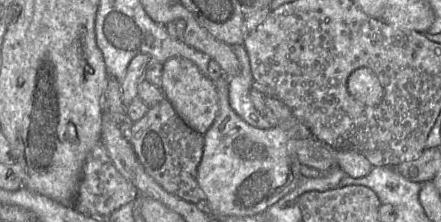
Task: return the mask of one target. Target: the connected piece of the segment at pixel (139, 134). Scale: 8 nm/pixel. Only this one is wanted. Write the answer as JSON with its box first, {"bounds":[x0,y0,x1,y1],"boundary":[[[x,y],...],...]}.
{"bounds":[126,98,204,205],"boundary":[[[167,98],[149,107],[139,121],[130,123],[126,136],[145,171],[164,190],[202,205],[203,192],[198,184],[197,169],[203,155],[204,137],[184,123]]]}

